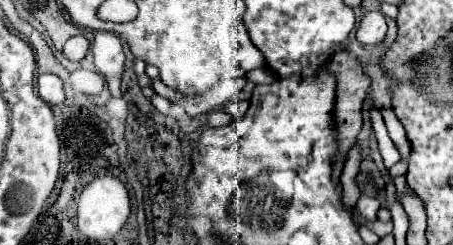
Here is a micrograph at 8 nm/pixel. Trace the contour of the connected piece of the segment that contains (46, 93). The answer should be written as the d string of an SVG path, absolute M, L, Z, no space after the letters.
M39 75L37 91L39 91L39 97L49 105L61 105L65 101L63 83L57 75Z

